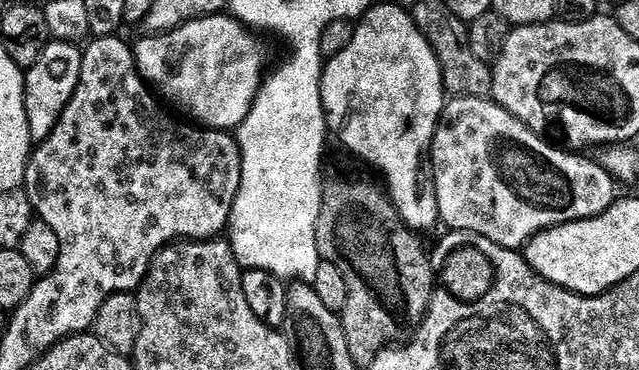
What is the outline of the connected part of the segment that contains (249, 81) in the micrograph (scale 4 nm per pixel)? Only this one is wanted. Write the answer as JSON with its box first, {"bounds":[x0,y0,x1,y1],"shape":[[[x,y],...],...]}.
{"bounds":[133,16,265,131],"shape":[[[234,16],[199,17],[196,21],[170,29],[167,33],[140,36],[140,41],[134,42],[133,45],[135,63],[139,66],[139,74],[148,85],[165,87],[164,93],[161,93],[164,102],[172,101],[167,103],[172,106],[180,105],[188,113],[186,116],[194,119],[200,126],[235,131],[249,115],[259,94],[259,88],[265,80],[263,49],[254,36],[258,37],[242,21],[236,21]]]}

